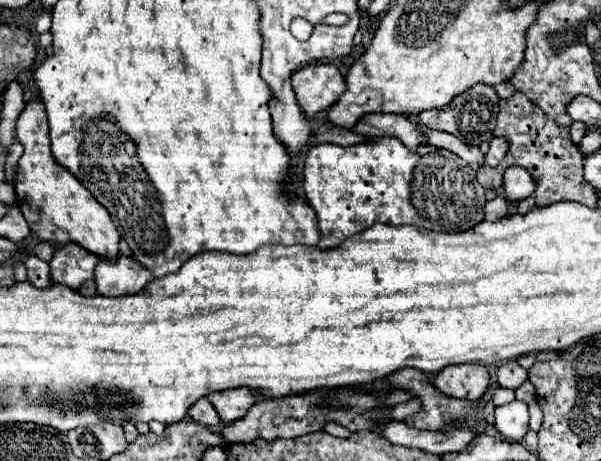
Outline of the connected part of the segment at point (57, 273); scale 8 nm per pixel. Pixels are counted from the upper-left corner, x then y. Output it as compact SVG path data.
M65 244L53 254L51 266L51 280L69 286L71 290L79 290L79 286L93 278L93 270L97 266L99 258L95 254L89 254L77 244Z

